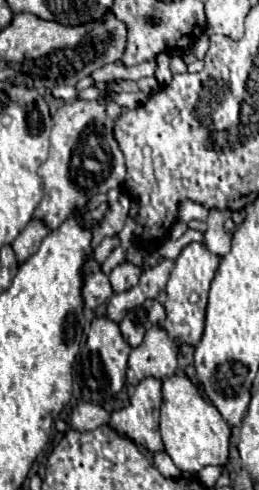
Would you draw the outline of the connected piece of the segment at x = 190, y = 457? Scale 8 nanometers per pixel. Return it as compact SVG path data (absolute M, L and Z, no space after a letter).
M183 375L163 379L163 403L159 415L159 431L165 445L165 453L173 459L181 471L201 471L207 465L225 465L229 457L231 429L223 421L221 413L213 403L201 397L199 389Z

